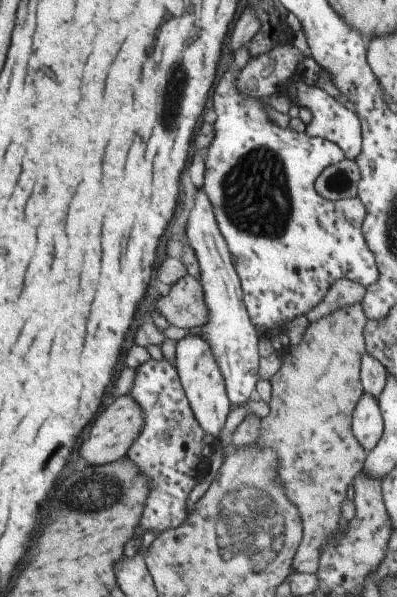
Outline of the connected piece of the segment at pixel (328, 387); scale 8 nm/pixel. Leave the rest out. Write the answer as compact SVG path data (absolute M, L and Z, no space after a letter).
M362 304L334 310L331 314L311 321L297 347L283 356L279 372L270 380L272 398L270 411L261 419L260 435L255 444L260 448L273 447L278 454L278 475L286 488L286 495L300 510L302 539L294 554L292 572L301 574L317 573L322 549L336 533L340 532L339 520L342 504L349 486L354 483L358 472L364 468L368 451L355 438L352 431L352 414L364 388L360 377L362 356L366 352L364 328L367 318Z

